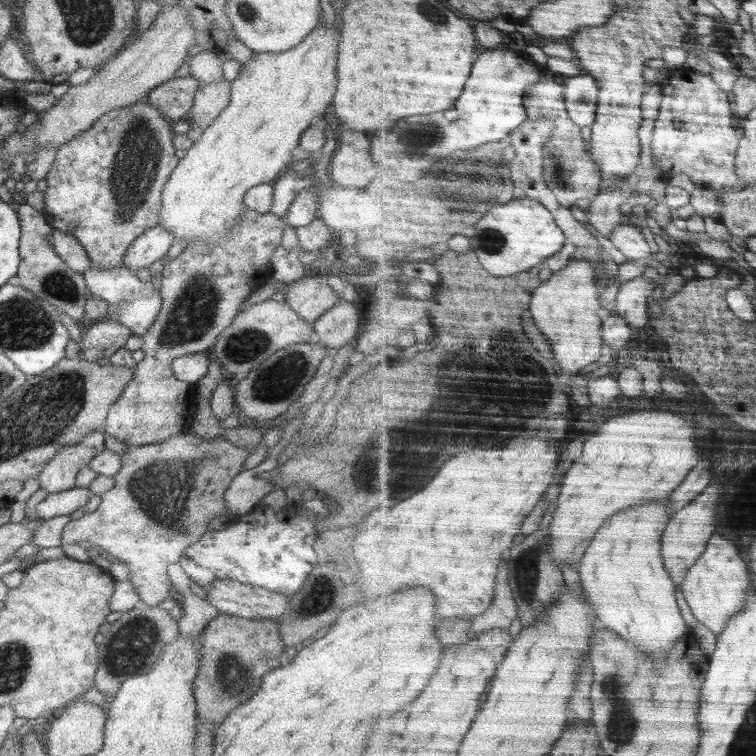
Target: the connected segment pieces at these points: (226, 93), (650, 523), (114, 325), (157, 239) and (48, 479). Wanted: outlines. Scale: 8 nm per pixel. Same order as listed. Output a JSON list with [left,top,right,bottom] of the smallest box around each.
[[190,80,230,129],[582,500,688,660],[79,317,131,362],[123,226,173,270],[40,430,106,494]]

